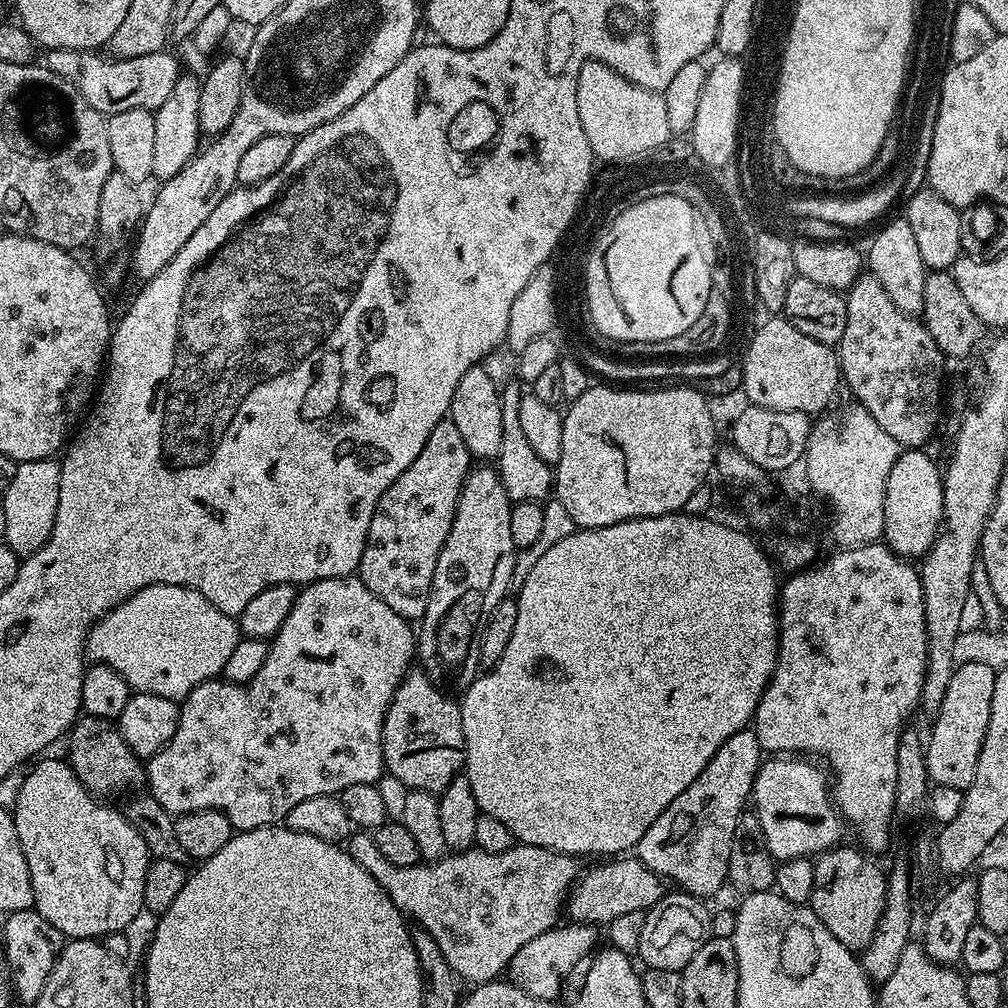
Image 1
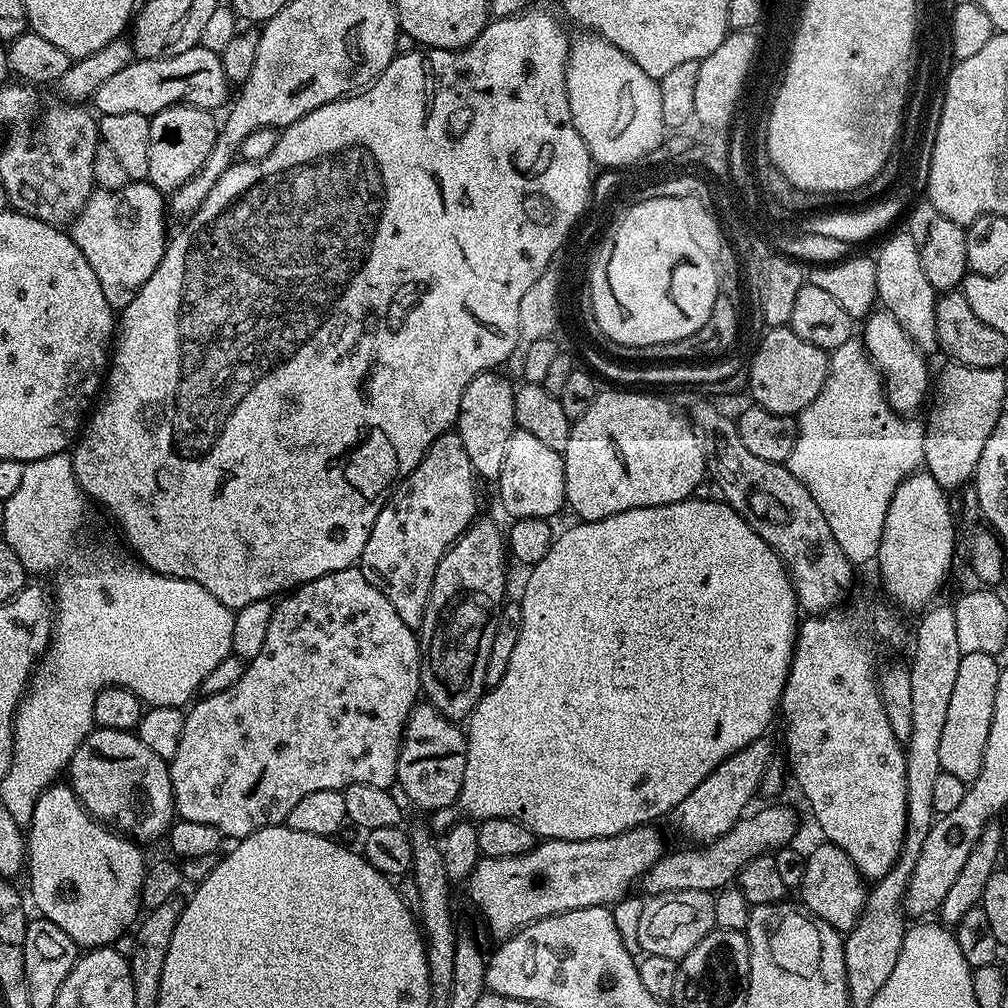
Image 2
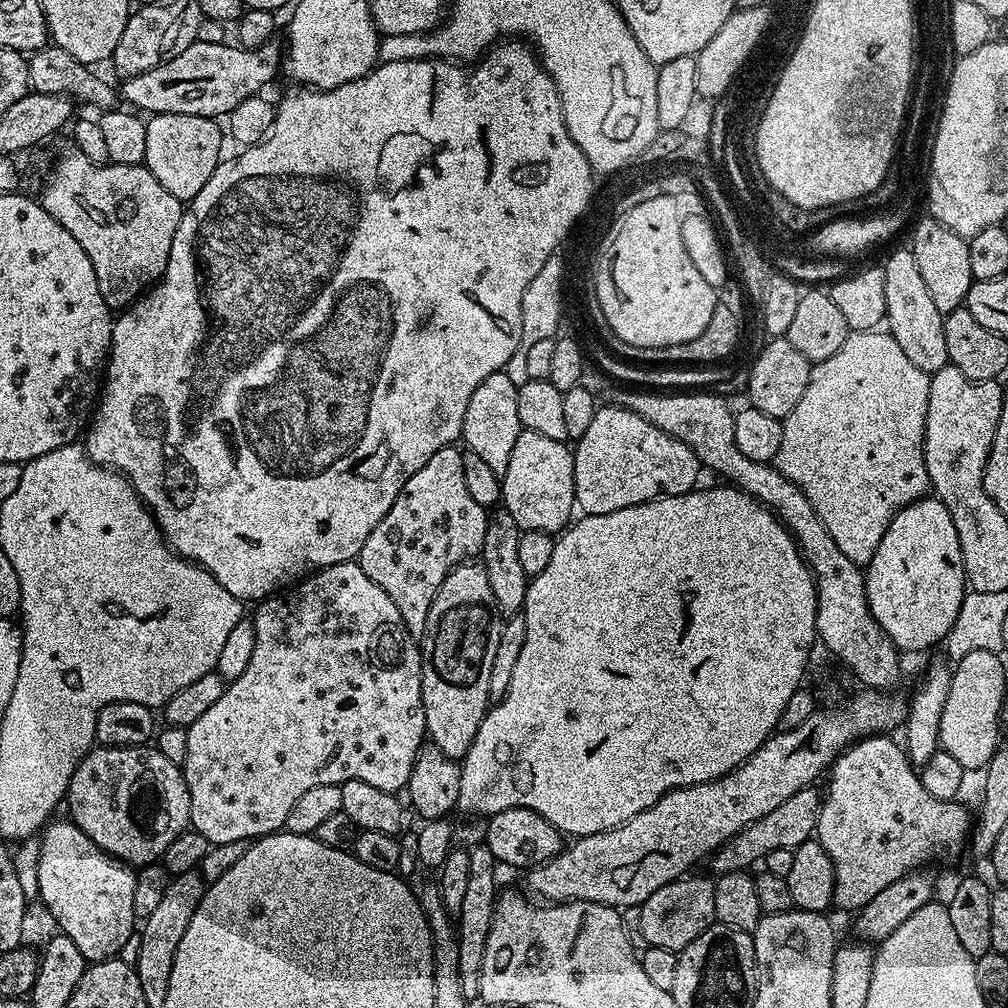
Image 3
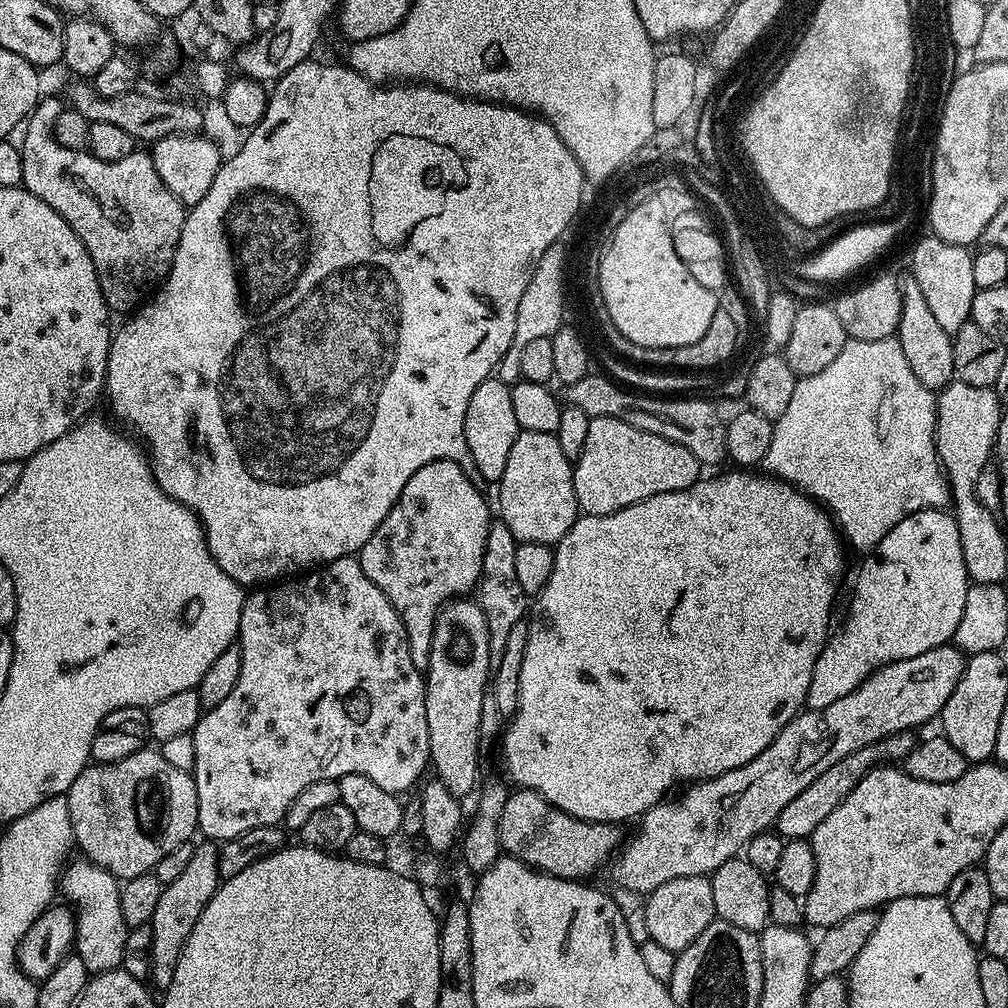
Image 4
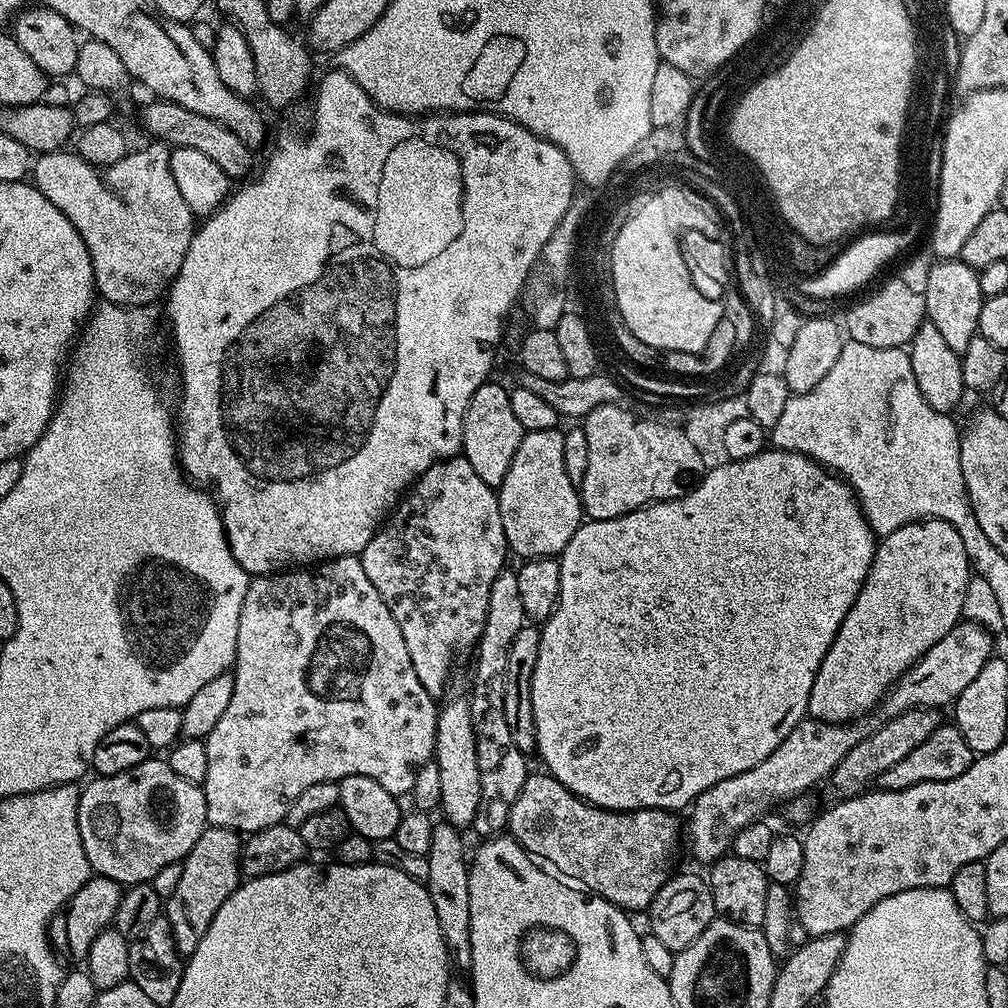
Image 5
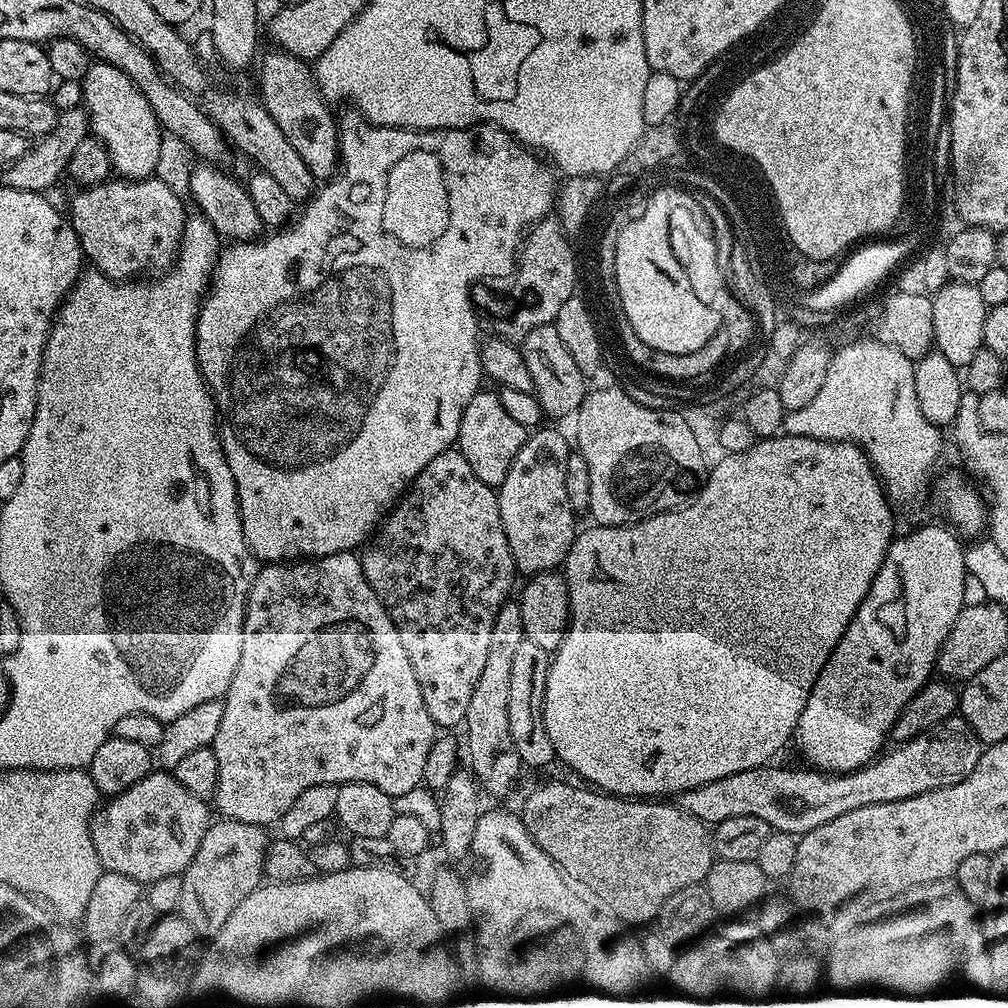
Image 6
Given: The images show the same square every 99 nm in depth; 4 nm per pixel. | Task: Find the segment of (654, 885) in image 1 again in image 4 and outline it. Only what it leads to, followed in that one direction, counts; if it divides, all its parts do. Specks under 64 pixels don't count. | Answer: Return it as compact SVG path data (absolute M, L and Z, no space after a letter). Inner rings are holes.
M911 731L890 734L870 746L862 746L862 750L854 750L854 754L846 754L830 770L826 770L819 778L814 778L798 798L793 798L791 802L786 802L786 810L778 814L774 825L775 831L788 840L803 840L811 837L812 831L826 818L826 814L831 814L835 808L848 797L850 790L862 782L862 778L870 769L877 766L887 765L889 762L903 762L916 747L918 740Z

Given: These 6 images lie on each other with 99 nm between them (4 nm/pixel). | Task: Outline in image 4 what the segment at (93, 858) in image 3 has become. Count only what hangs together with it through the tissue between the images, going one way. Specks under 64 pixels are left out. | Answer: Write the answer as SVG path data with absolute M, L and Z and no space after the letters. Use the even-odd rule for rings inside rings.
M83 858L75 860L62 872L62 896L64 892L63 899L74 909L76 918L74 952L82 958L90 974L109 972L123 965L130 931L122 918L121 881L111 876L102 866L91 864Z

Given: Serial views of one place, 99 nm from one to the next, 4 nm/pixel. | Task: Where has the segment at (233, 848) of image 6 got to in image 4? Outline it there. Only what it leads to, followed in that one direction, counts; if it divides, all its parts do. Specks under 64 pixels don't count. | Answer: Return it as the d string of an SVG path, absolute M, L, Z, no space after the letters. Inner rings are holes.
M200 842L196 844L194 858L190 858L186 870L182 870L182 875L174 878L174 882L164 885L164 893L162 898L158 898L158 906L154 910L154 918L150 925L150 984L153 989L166 990L170 986L172 971L176 969L178 958L186 946L186 938L190 938L202 910L210 902L210 898L214 898L221 883L217 845L212 842Z

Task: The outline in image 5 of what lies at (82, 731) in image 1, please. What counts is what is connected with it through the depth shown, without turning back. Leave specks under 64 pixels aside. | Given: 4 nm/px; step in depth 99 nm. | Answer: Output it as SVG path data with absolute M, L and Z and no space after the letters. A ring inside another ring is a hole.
M149 758L130 770L113 776L97 775L95 779L89 779L89 784L80 788L78 834L82 838L82 850L86 850L86 858L97 876L105 876L122 886L149 883L162 866L181 863L209 827L203 787L174 774L167 759Z

